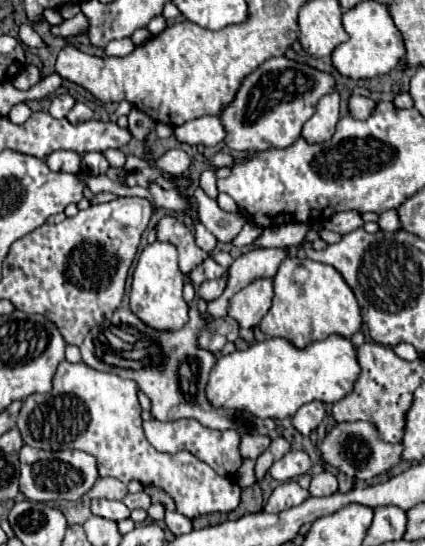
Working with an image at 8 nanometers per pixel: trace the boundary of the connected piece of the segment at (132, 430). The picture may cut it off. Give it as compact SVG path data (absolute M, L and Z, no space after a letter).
M62 361L52 379L52 391L42 393L42 395L36 393L24 401L18 415L18 429L20 429L22 441L30 447L38 447L46 451L60 451L68 447L68 449L80 449L94 455L98 459L100 477L116 477L122 483L136 479L142 485L154 485L154 487L164 489L174 499L176 511L190 519L198 515L206 515L206 513L216 513L216 511L228 513L236 509L240 503L240 487L232 483L228 477L220 477L212 467L208 467L204 461L200 461L188 451L178 451L176 455L160 453L144 439L142 407L138 403L136 381L122 379L116 373L100 373L84 365L82 361L80 363Z

